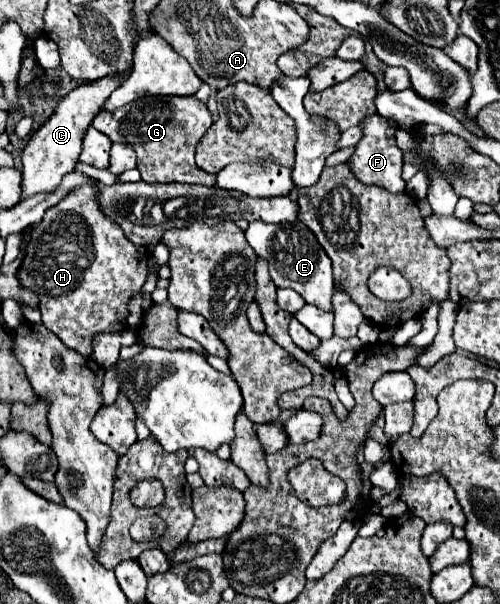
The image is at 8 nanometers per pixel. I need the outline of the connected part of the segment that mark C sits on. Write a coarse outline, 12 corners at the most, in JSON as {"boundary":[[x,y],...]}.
{"boundary":[[124,75],[82,83],[22,151],[22,199],[56,191]]}

